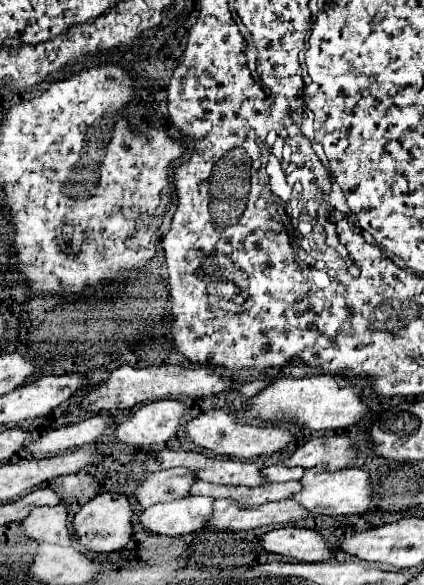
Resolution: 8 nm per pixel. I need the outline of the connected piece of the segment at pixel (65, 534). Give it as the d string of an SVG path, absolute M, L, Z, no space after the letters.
M59 503L53 507L37 507L23 521L25 535L39 543L71 545L73 539L67 527L67 517L69 517L69 505L65 503Z

